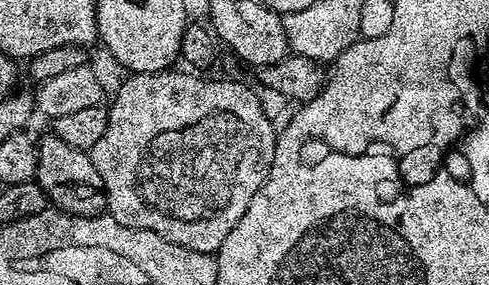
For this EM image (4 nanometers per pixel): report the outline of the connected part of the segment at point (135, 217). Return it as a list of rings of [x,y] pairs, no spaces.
[[[194,72],[175,73],[132,73],[124,76],[119,90],[115,93],[111,105],[107,109],[107,126],[105,135],[97,139],[95,146],[90,149],[91,162],[97,167],[97,175],[101,175],[101,183],[105,187],[107,196],[107,213],[114,221],[125,227],[137,227],[145,231],[153,231],[161,235],[161,239],[169,239],[169,243],[177,243],[181,247],[189,247],[189,251],[201,251],[212,255],[218,254],[221,243],[225,243],[225,235],[237,227],[241,215],[245,215],[245,207],[249,207],[249,199],[257,195],[259,188],[271,170],[273,151],[275,150],[276,126],[271,126],[263,105],[259,102],[254,91],[239,81],[206,81],[206,76],[196,75]]]

